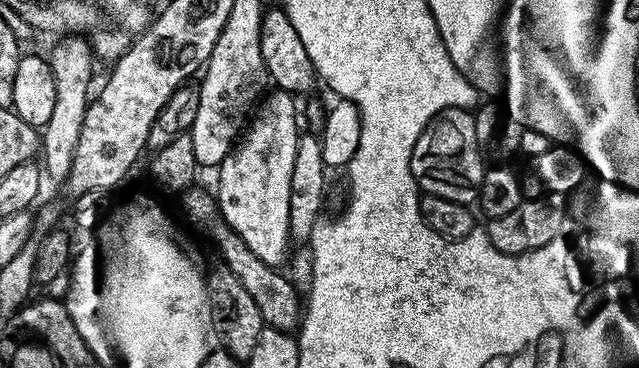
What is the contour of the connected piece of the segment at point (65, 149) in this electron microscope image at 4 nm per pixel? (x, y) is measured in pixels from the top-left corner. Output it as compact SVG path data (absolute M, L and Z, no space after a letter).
M68 34L52 48L50 63L54 82L56 83L56 97L54 98L54 114L50 114L50 122L46 122L40 138L40 152L42 172L54 183L63 185L72 173L74 150L78 150L78 138L82 134L82 122L90 103L88 87L92 84L92 60L94 53L91 44L79 34Z

